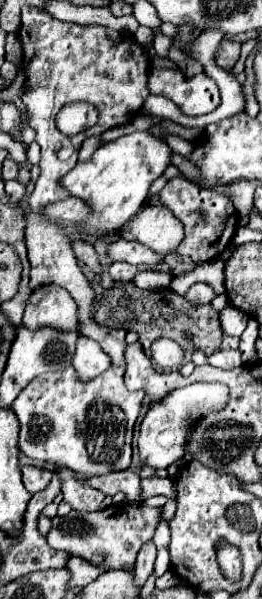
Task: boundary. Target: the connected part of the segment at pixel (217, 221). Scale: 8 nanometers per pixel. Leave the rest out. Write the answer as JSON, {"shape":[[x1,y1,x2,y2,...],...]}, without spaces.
{"shape":[[177,176,165,184,165,188,159,192,159,200,175,214,175,218,183,224,185,228,185,238,177,246,177,254,189,256,195,264,205,264,211,260,217,260,221,252,231,244,235,232,237,232,237,210,229,198,229,194,213,192,199,188,195,182]]}

